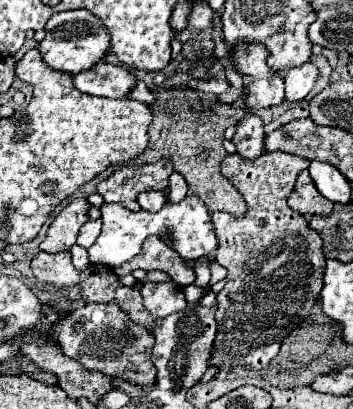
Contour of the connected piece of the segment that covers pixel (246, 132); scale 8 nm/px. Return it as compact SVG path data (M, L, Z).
M249 114L249 116L245 116L245 120L241 120L237 124L233 144L237 146L239 156L251 160L251 158L259 158L263 154L263 138L265 138L263 120L255 114Z

